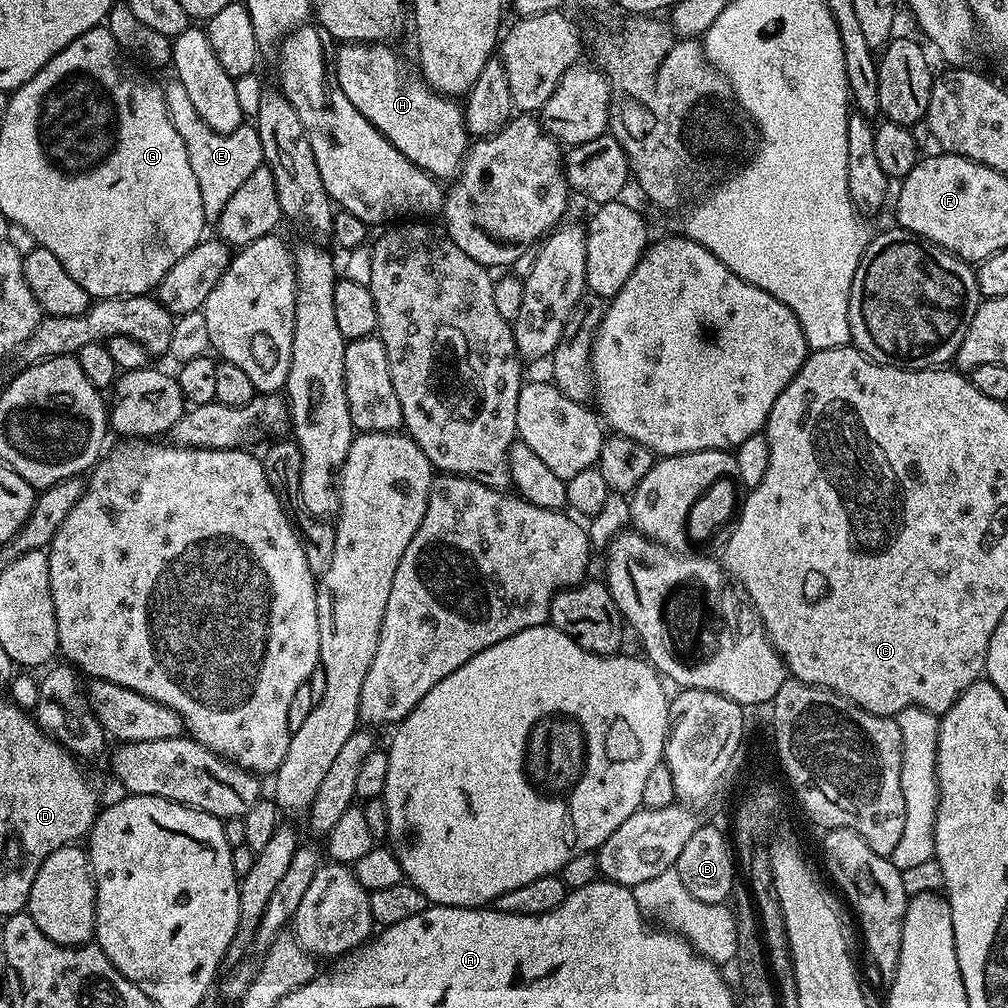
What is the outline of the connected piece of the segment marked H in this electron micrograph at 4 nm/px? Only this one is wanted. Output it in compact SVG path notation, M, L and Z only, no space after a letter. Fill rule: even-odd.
M341 43L336 52L336 76L334 83L341 88L346 98L353 103L359 114L379 130L402 154L428 175L440 182L456 179L460 165L468 154L470 137L464 124L463 107L455 99L442 96L422 79L415 71L407 72L400 60L391 52L387 43L349 44Z

